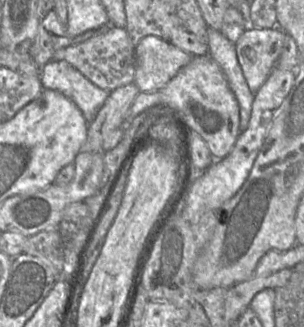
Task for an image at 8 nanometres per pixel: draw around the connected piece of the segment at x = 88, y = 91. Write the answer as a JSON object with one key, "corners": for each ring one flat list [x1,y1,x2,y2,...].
{"corners":[[51,60,40,68,40,80,44,89,59,91,74,102,88,124,95,119,111,92,94,85,64,60]]}

